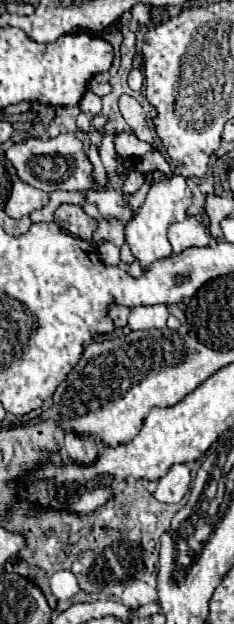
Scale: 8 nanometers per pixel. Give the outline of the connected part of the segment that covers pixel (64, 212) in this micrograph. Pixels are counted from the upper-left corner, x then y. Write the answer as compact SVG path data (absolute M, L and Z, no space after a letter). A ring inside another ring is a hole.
M61 204L55 210L55 224L59 224L63 230L67 230L69 234L73 234L77 238L91 242L91 220L83 212L81 206Z

